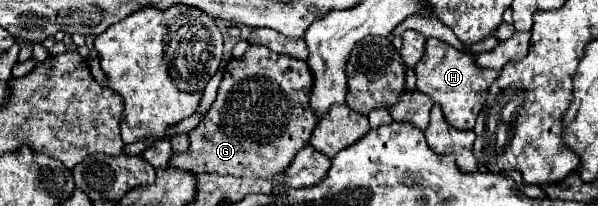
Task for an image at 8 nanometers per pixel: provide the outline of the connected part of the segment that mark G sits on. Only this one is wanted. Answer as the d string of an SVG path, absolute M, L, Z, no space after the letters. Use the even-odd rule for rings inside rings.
M249 46L241 60L231 62L233 72L225 72L217 100L205 114L205 120L189 132L191 148L183 154L173 154L169 162L171 168L179 168L193 174L215 172L215 174L231 174L231 176L255 176L255 178L271 178L283 172L293 156L309 144L311 132L317 126L317 116L313 116L313 108L309 106L309 92L313 88L313 76L309 72L307 62L291 58L287 54L277 54L265 46Z

